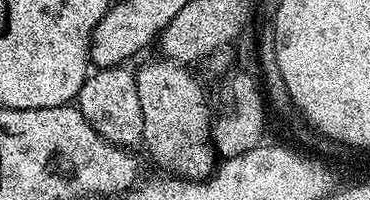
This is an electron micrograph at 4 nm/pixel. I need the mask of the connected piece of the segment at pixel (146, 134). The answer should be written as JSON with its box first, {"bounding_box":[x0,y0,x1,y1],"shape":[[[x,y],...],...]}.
{"bounding_box":[135,57,218,180],"shape":[[[155,57],[144,63],[140,71],[135,72],[138,85],[138,105],[142,105],[142,143],[148,146],[148,155],[160,167],[169,167],[171,174],[187,180],[205,180],[216,170],[218,156],[212,142],[213,116],[208,115],[208,107],[204,104],[204,91],[200,83],[191,75],[185,64],[174,59]]]}

